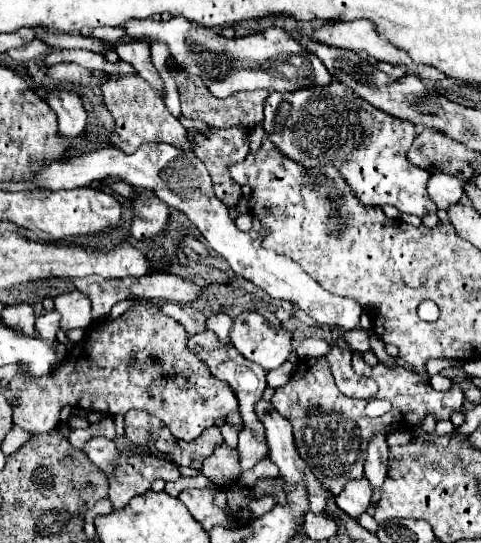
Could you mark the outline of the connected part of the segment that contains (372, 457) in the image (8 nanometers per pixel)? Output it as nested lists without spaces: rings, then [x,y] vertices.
[[[375,435],[367,447],[367,461],[365,461],[365,477],[373,485],[375,491],[381,489],[383,479],[387,475],[387,441],[383,435]]]

